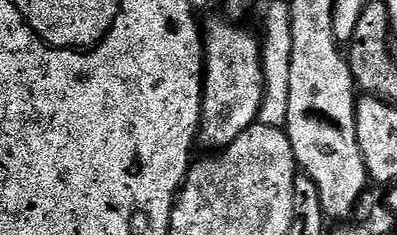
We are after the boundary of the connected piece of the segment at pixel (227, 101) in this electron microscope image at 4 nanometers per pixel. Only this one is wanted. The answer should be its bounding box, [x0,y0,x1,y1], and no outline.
[197,20,263,150]

